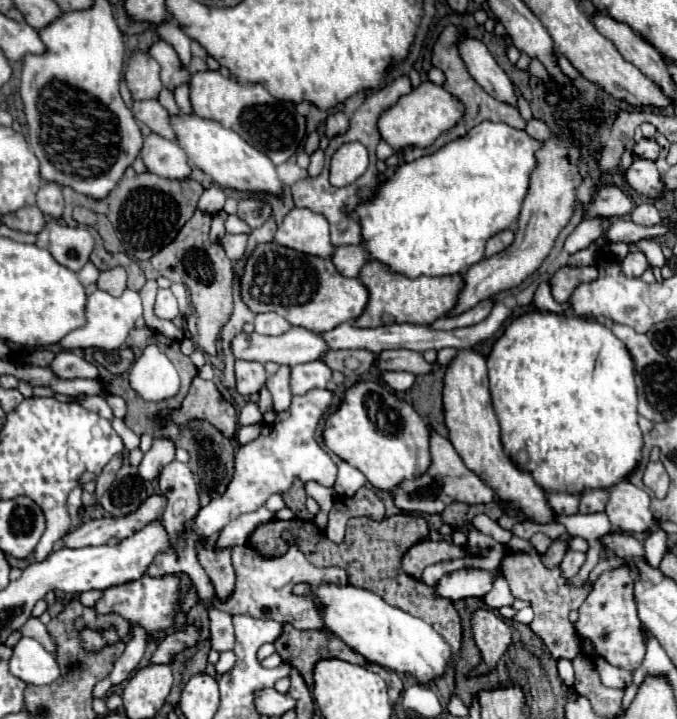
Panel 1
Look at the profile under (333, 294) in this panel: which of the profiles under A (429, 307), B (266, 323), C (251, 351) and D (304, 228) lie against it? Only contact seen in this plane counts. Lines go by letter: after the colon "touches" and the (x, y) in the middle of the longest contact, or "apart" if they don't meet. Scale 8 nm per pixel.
A: touches (368, 298)
B: touches (276, 313)
C: touches (306, 329)
D: touches (301, 251)

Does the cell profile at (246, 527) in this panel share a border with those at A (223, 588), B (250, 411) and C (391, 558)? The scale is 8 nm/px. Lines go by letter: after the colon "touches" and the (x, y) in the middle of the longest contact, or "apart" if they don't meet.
A: touches (219, 549)
B: apart
C: touches (256, 528)

